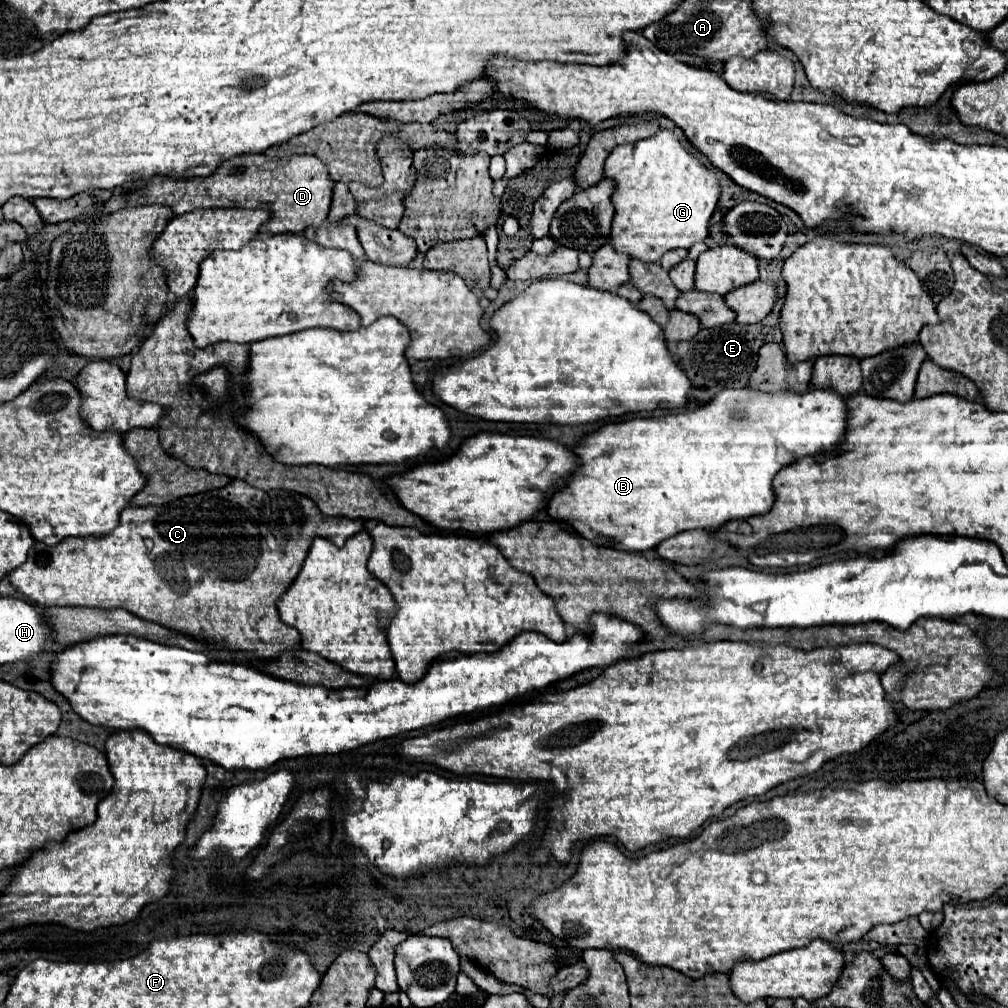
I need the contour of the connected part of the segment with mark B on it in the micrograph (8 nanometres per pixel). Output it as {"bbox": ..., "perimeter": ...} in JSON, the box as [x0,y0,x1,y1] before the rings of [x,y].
{"bbox":[547,388,845,552],"perimeter":[[[751,388],[725,390],[713,396],[705,406],[681,414],[611,422],[571,446],[573,454],[581,458],[581,468],[573,472],[565,488],[549,500],[547,514],[553,520],[567,522],[581,536],[599,546],[627,552],[651,550],[661,540],[685,530],[713,532],[733,518],[749,518],[769,512],[775,500],[771,490],[773,476],[799,458],[823,452],[838,454],[845,426],[845,398],[829,388],[813,388],[803,396],[789,390],[777,394]]]}

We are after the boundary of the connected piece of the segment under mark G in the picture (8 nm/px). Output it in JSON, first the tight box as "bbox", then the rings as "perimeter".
{"bbox":[603,130,721,262],"perimeter":[[[661,130],[649,140],[617,146],[605,160],[603,176],[615,182],[615,192],[611,196],[615,218],[609,238],[617,252],[643,262],[659,262],[665,252],[675,248],[691,248],[695,242],[703,242],[709,236],[709,218],[713,216],[721,194],[719,182],[709,168],[705,168],[681,146],[671,130]]]}

